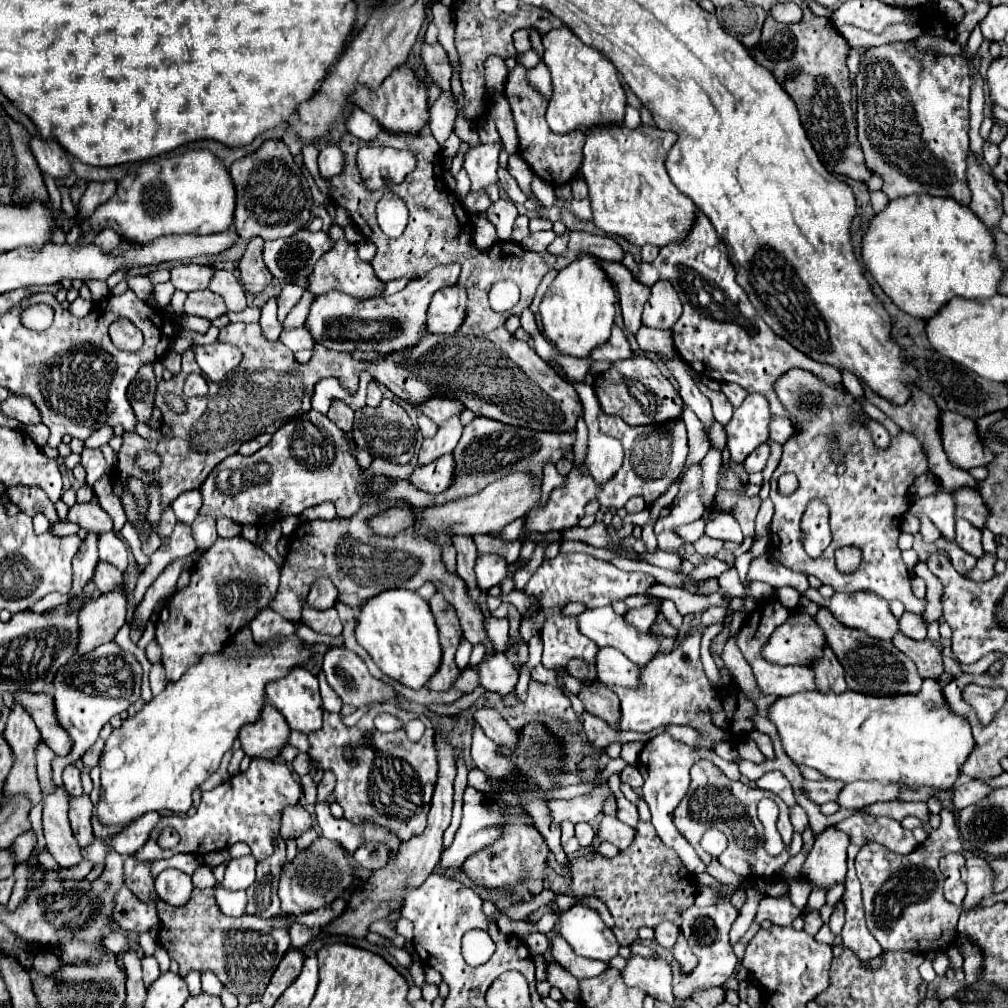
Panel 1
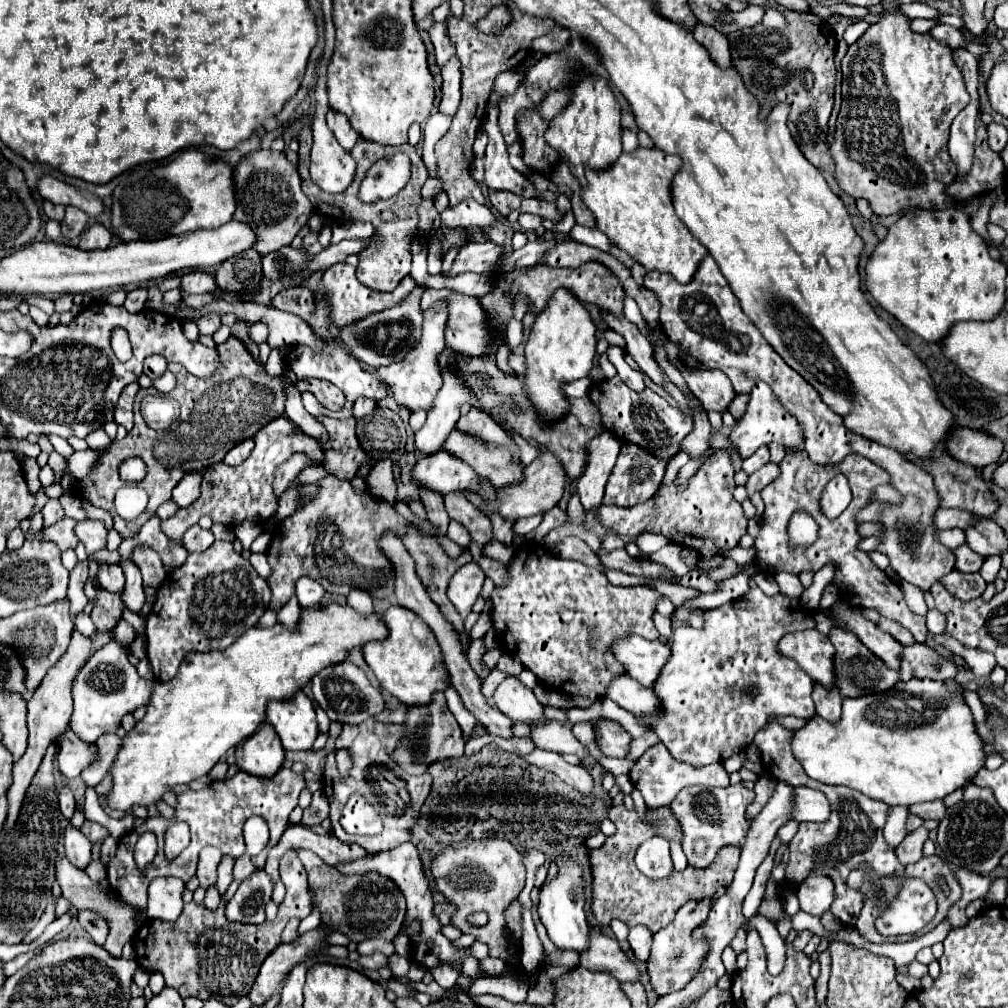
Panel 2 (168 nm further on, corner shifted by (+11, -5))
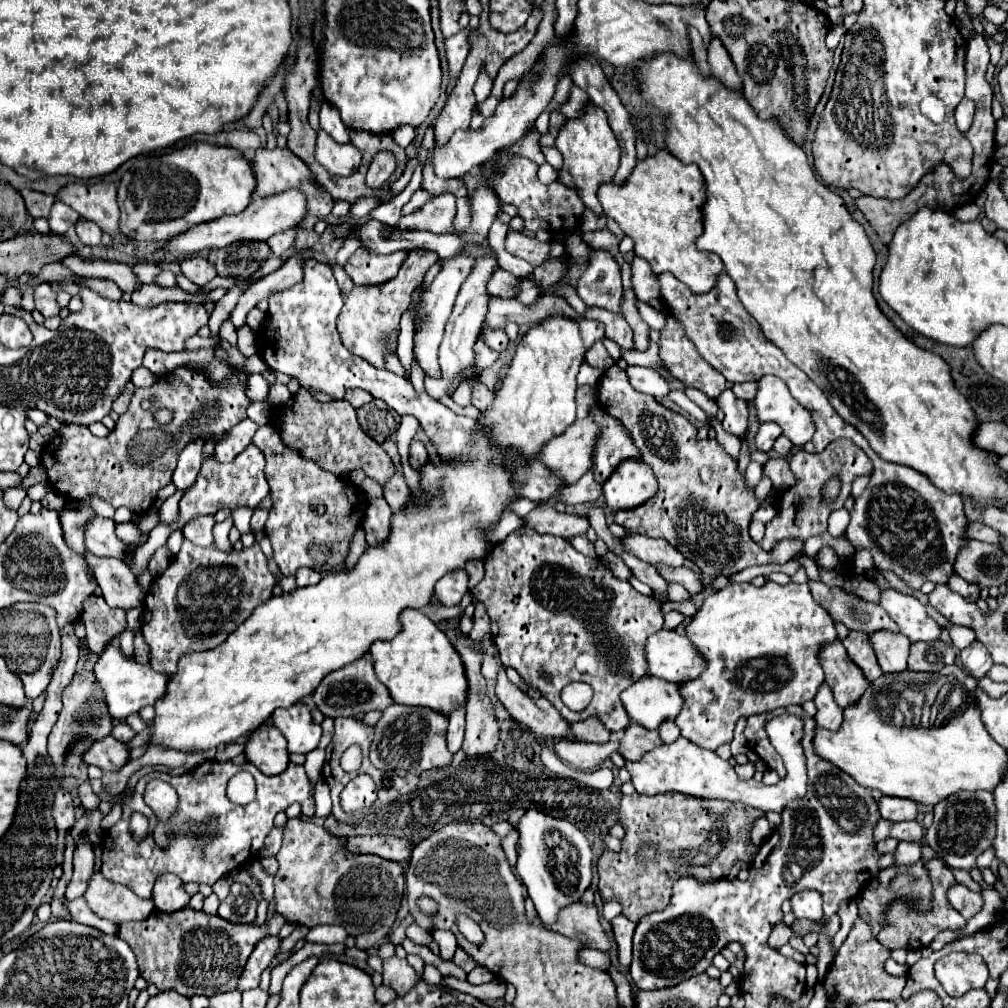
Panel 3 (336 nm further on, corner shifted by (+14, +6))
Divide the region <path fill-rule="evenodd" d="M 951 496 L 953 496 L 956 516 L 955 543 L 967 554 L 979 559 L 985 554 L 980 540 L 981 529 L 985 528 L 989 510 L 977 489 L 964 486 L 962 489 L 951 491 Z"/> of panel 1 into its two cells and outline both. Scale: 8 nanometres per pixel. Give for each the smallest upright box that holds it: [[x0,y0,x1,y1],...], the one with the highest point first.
[[951,486,989,529],[955,519,985,559]]

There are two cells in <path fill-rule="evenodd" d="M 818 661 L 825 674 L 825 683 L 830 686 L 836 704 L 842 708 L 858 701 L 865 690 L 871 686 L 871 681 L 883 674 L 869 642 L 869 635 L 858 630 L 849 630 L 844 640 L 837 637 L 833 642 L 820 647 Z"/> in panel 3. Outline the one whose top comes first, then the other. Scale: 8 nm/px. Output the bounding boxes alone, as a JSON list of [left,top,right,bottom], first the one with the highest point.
[[841,630,883,681],[818,637,871,708]]

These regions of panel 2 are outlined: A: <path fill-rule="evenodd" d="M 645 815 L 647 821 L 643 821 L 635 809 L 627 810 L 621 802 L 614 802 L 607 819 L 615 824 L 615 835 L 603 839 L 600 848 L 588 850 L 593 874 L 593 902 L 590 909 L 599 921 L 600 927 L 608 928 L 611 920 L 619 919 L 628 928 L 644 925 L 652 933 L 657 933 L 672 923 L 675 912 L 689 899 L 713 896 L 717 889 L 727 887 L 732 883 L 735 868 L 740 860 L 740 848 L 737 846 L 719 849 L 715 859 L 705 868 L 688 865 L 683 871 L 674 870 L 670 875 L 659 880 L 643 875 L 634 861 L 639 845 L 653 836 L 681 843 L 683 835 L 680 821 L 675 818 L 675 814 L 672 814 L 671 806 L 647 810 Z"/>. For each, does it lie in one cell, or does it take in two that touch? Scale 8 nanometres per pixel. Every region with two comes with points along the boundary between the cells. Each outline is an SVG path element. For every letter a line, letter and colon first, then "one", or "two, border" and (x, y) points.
A: one

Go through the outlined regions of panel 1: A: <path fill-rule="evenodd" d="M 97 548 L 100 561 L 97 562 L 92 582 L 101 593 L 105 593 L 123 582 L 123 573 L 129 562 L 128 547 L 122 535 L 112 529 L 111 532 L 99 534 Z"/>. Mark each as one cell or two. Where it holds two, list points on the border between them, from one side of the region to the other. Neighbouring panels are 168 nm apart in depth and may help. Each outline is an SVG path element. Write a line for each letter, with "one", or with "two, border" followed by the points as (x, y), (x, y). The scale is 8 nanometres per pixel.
A: two, border (100, 560), (102, 559), (115, 565), (123, 572)

